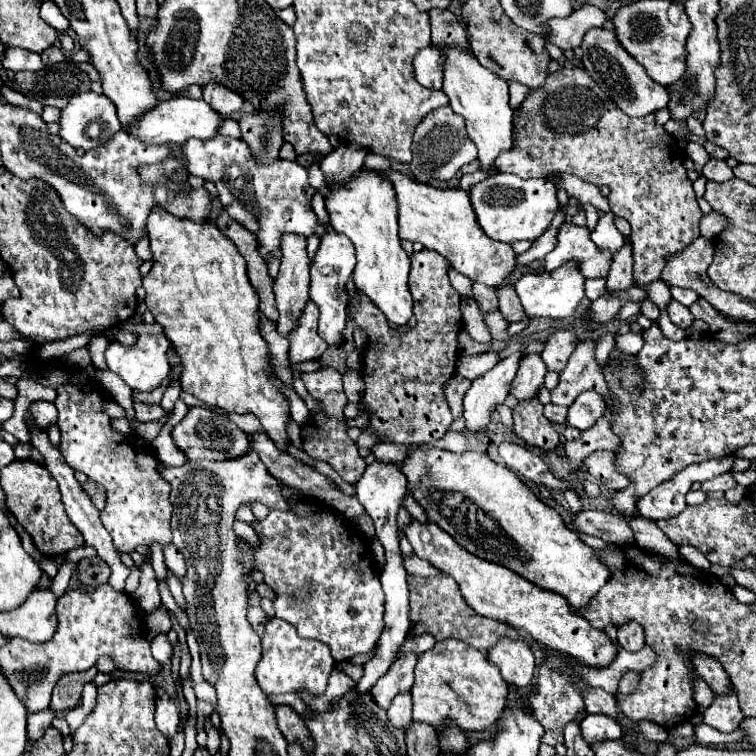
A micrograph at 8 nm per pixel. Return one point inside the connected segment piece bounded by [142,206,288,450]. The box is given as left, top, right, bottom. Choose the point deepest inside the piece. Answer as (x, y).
(198, 290)

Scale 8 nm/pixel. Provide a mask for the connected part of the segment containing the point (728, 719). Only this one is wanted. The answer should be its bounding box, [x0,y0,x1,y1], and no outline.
[704,684,744,732]

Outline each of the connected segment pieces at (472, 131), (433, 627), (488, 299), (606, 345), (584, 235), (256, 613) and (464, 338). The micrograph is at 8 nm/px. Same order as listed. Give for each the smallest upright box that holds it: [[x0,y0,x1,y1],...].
[[442,48,514,174],[408,576,546,652],[474,282,498,312],[596,334,614,368],[544,222,612,278],[248,606,266,636],[460,330,492,354]]

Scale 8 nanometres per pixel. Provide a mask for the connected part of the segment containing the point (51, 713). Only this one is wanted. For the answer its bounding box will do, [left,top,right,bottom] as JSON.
[28,706,56,740]

